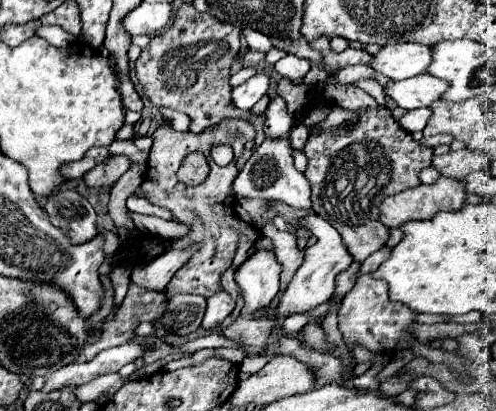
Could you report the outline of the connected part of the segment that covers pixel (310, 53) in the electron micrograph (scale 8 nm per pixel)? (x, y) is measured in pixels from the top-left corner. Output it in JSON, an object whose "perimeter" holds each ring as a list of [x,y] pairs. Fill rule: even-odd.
{"perimeter":[[[272,39],[272,43],[278,49],[284,49],[286,53],[294,53],[294,55],[298,55],[302,59],[312,61],[312,65],[320,65],[322,67],[322,63],[318,61],[318,53],[314,53],[314,49],[310,49],[310,45],[308,45],[306,39],[302,39],[302,41],[280,41],[280,39]]]}

